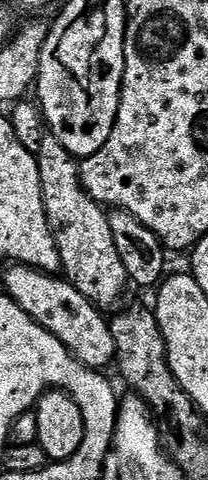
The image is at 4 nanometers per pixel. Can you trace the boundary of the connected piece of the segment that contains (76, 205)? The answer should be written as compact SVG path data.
M48 134L43 139L37 159L41 174L43 205L49 222L49 230L53 234L53 242L57 246L62 275L73 287L81 290L81 294L85 294L85 298L89 298L89 302L96 308L100 310L118 309L119 299L122 298L123 291L129 288L129 281L125 265L121 262L121 254L117 254L117 246L113 246L113 229L109 226L109 215L104 205L98 204L87 193L79 177L80 161L73 154L69 154L69 150L65 150L65 146L61 146L61 142L57 142L55 136Z

